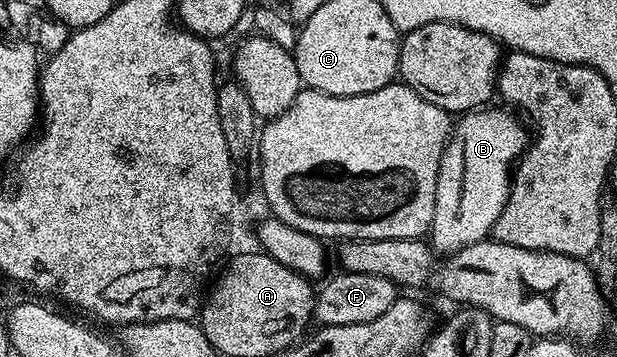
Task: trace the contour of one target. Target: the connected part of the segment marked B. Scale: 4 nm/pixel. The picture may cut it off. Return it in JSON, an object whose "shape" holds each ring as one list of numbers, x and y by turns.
{"shape":[[484,106,460,115,451,129,451,139,445,146,437,174,437,202,429,233,430,247,436,253,450,254,488,239,491,236,491,227,497,222,497,218,501,218,501,210,505,210,505,202,511,193,513,165,527,150,529,132,519,125,517,117,510,116,515,114,506,107,495,107]]}

